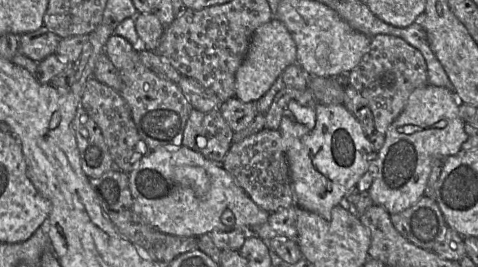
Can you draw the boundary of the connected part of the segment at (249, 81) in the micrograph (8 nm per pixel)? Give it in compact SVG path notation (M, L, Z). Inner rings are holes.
M275 17L253 33L246 56L235 74L235 97L243 102L256 102L291 64L296 63L296 45L285 27Z

